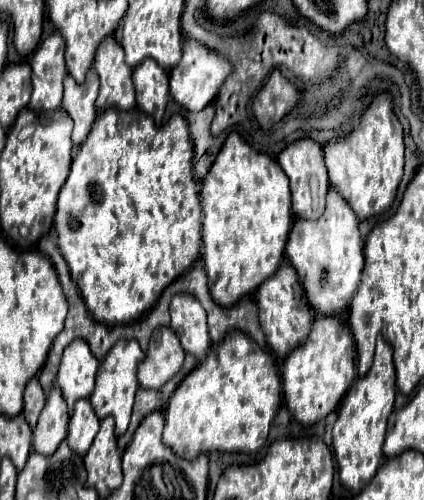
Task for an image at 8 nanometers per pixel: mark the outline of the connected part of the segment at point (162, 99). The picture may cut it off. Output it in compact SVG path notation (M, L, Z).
M145 60L133 70L137 108L161 124L169 102L169 74L155 60Z

